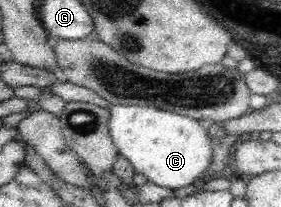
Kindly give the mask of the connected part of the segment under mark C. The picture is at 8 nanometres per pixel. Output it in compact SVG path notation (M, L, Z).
M113 104L109 105L106 110L108 111L108 128L113 145L121 156L131 162L136 173L143 173L151 183L171 189L185 187L190 183L196 184L195 179L209 165L211 140L207 136L208 130L205 122L153 106Z

